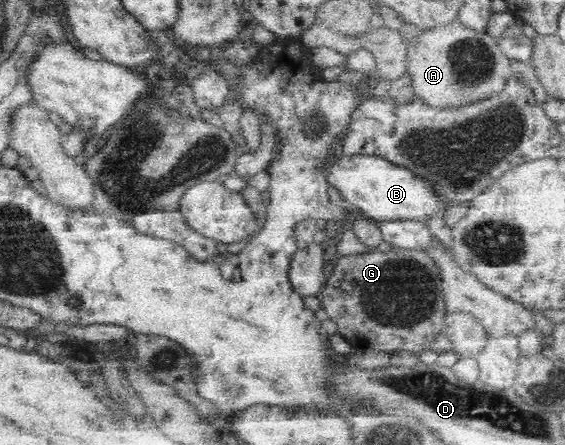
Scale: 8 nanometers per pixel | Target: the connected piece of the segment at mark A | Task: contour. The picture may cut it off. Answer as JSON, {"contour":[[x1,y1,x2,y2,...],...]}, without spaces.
{"contour":[[458,18,448,25,423,30,408,48,408,71,413,79,414,96,423,98,430,106,464,105,464,101,478,102,500,94,505,82,513,75,511,60,502,53,497,40,488,32,477,32,466,27]]}

